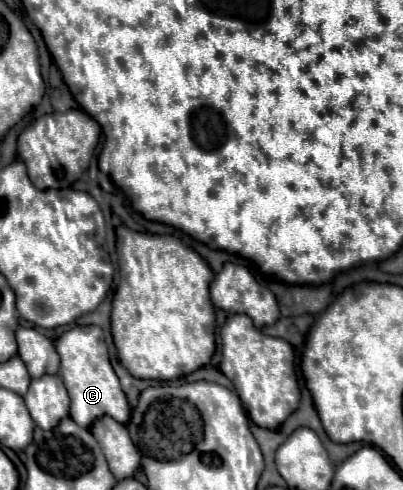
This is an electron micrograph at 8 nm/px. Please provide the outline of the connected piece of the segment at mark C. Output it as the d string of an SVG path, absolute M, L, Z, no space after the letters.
M96 325L72 327L56 341L56 351L60 355L60 375L70 393L70 417L84 429L90 429L92 423L104 415L114 417L118 423L126 425L130 421L130 405L120 387L120 381L110 365L108 347L104 343L104 333Z

